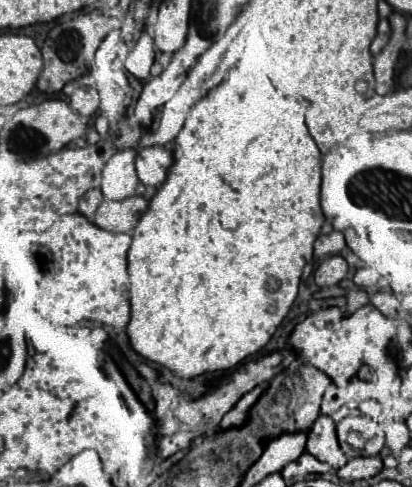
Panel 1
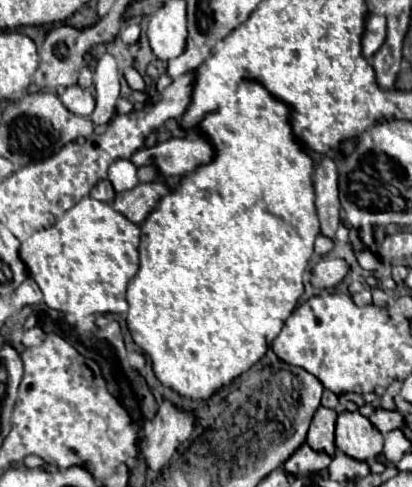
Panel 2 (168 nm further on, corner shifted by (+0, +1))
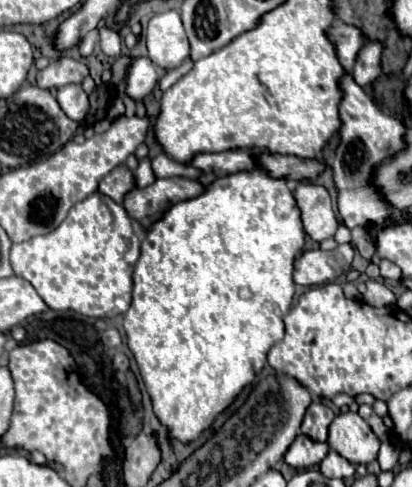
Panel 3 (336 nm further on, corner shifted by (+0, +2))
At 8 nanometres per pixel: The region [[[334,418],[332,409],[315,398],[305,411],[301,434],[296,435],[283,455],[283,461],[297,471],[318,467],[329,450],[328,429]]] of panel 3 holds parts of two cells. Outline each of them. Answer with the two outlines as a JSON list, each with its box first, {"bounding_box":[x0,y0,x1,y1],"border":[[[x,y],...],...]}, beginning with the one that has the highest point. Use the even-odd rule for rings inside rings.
[{"bounding_box":[300,398,334,442],"border":[[[315,398],[305,411],[300,432],[314,441],[327,442],[329,425],[334,418],[332,409]]]},{"bounding_box":[283,434,328,471],"border":[[[298,434],[283,455],[283,461],[297,471],[307,470],[307,468],[318,467],[328,450],[328,442],[314,441],[307,435]]]}]

